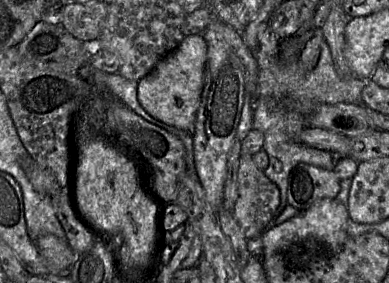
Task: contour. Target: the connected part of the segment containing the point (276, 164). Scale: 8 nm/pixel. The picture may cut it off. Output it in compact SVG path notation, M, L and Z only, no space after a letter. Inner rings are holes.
M259 98L253 105L253 128L259 130L264 135L264 142L261 149L268 154L269 164L263 172L278 186L280 191L280 203L273 215L273 219L276 219L288 205L287 182L292 169L299 163L306 163L325 170L333 170L336 166L338 156L331 152L302 144L298 140L298 137L303 129L308 127L305 118L297 112L272 111L266 105L266 100L265 98Z

